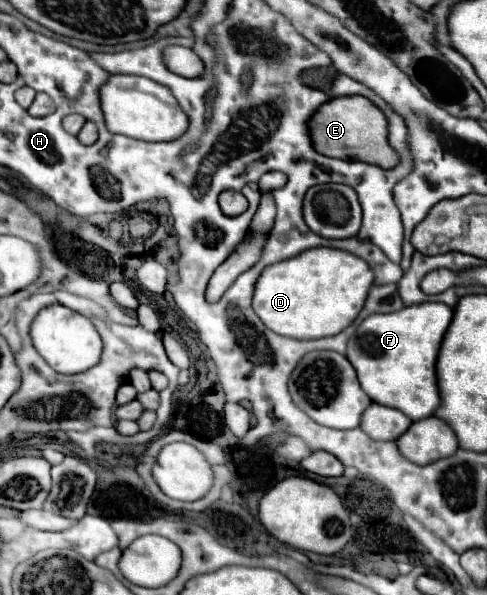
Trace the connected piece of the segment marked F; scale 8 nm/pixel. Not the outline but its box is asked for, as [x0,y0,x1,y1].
[346,302,452,420]

